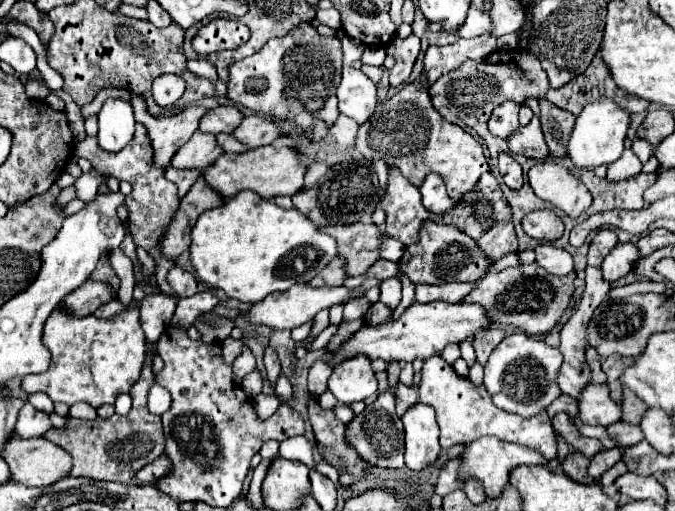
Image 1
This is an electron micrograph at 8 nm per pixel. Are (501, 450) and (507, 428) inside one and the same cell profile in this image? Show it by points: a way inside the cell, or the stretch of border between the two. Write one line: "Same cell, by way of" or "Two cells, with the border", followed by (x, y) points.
Two cells, with the border (466, 445), (482, 437), (494, 436), (502, 441), (509, 441), (510, 443), (517, 443), (518, 445), (525, 445), (527, 448), (535, 449), (541, 455)

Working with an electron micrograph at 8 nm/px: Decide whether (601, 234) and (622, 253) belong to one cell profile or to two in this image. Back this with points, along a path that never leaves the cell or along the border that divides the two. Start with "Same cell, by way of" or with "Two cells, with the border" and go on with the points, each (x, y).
Two cells, with the border (601, 268), (604, 257), (606, 257), (606, 255), (608, 255), (608, 253), (610, 253), (610, 251), (612, 251), (612, 249), (619, 242)

